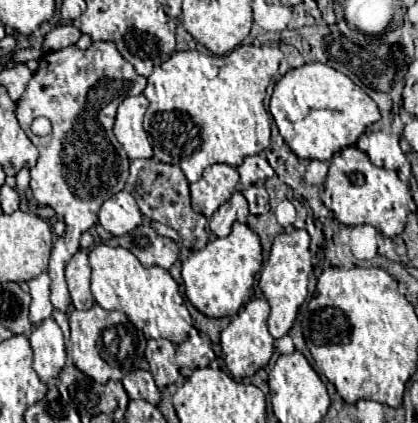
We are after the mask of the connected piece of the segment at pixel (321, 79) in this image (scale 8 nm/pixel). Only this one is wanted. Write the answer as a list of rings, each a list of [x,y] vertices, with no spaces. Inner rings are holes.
[[[307,63],[287,71],[273,89],[269,111],[291,151],[299,159],[319,161],[329,161],[335,151],[355,145],[365,127],[381,119],[375,101],[347,75],[325,63]]]

